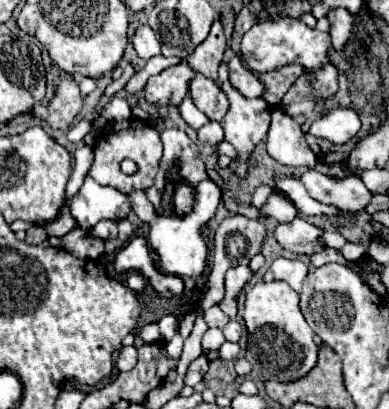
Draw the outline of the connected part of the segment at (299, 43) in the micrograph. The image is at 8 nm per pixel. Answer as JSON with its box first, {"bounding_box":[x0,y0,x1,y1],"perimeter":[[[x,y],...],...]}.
{"bounding_box":[240,16,338,100],"perimeter":[[[284,16],[280,20],[266,20],[266,22],[254,24],[244,34],[240,50],[242,50],[244,64],[256,74],[270,72],[288,64],[300,64],[306,72],[314,74],[312,94],[316,100],[328,100],[338,92],[338,68],[328,58],[330,34],[306,26],[302,20]]]}

